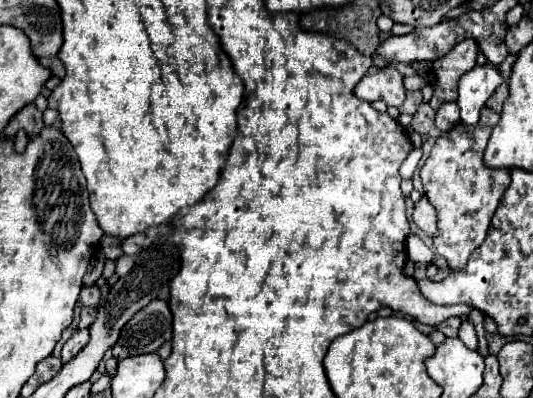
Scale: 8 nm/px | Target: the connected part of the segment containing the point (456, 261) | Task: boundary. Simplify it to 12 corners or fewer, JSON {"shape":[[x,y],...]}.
{"shape":[[500,116],[456,124],[420,170],[438,210],[434,248],[462,270],[482,244],[508,170],[484,148]]}

